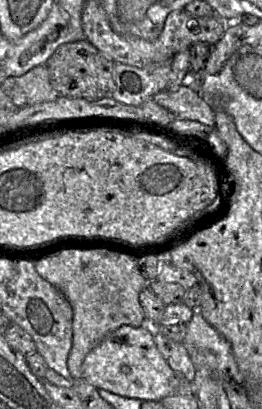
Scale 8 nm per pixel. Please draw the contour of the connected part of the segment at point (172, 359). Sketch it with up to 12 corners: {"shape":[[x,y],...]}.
{"shape":[[155,330],[154,343],[171,369],[191,384],[195,369],[185,346]]}

